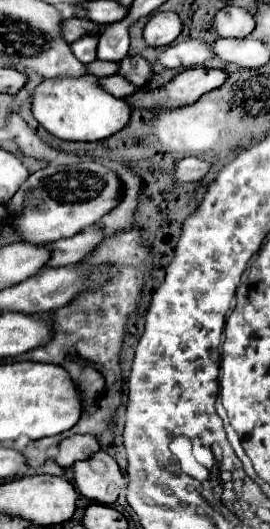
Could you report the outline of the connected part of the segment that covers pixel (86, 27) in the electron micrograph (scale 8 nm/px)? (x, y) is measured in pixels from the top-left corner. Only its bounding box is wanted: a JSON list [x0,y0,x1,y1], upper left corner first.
[62,17,102,43]

